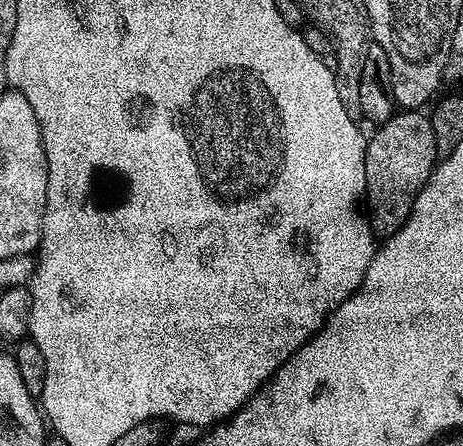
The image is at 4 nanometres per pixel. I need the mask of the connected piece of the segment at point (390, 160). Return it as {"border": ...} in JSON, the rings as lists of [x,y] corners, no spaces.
{"border":[[[404,109],[395,112],[389,121],[381,124],[375,131],[374,135],[369,136],[365,149],[366,207],[375,234],[388,237],[398,231],[407,220],[420,188],[427,183],[437,164],[438,154],[430,116],[423,110]]]}

